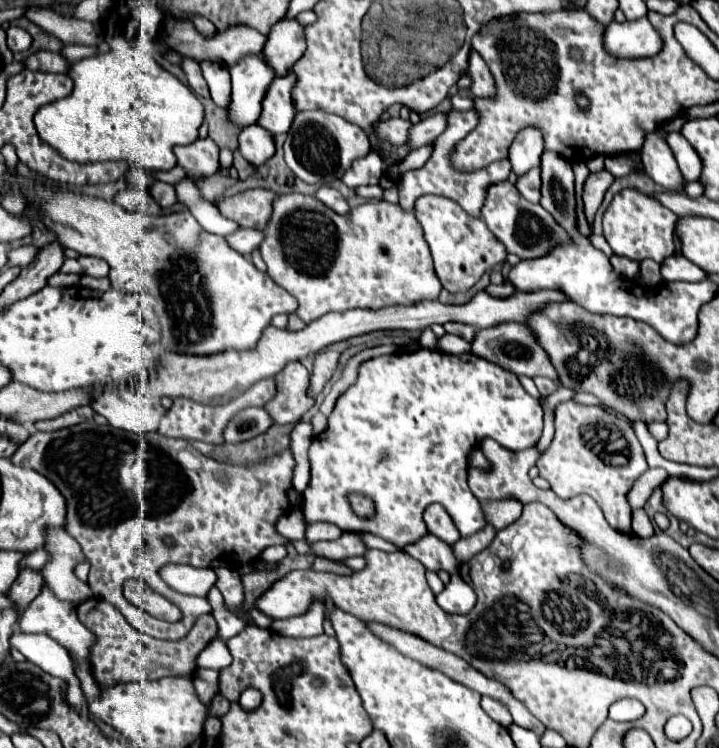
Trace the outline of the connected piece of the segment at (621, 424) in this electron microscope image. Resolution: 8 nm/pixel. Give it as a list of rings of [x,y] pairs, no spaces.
[[[566,401],[560,403],[554,411],[554,427],[554,439],[536,463],[540,477],[552,483],[552,491],[562,499],[576,497],[576,493],[590,495],[604,511],[612,529],[630,533],[632,509],[626,495],[632,489],[636,477],[640,477],[648,465],[628,421],[602,407],[588,407],[576,401]]]

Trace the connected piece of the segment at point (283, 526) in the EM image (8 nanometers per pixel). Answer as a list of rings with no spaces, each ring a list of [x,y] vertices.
[[[292,509],[292,513],[286,513],[284,517],[280,517],[280,521],[276,525],[278,533],[282,533],[288,539],[304,539],[306,527],[308,527],[308,523],[300,509]]]

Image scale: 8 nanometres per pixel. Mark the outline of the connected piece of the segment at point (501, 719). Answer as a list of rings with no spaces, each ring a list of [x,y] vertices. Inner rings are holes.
[[[482,696],[480,703],[482,709],[484,709],[494,721],[500,723],[503,727],[508,727],[512,724],[508,707],[505,707],[503,704],[492,698],[485,698],[485,696]]]

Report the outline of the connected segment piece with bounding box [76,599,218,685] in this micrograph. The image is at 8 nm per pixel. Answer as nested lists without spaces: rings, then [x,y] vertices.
[[[88,599],[82,605],[78,605],[76,611],[78,611],[78,619],[86,621],[84,623],[86,627],[94,627],[94,635],[98,639],[96,645],[92,647],[90,659],[92,659],[94,679],[100,685],[114,685],[114,683],[128,683],[128,681],[142,684],[144,680],[158,680],[166,676],[192,675],[196,671],[196,657],[218,635],[218,625],[210,613],[202,615],[184,639],[160,641],[132,627],[124,619],[124,615],[120,615],[120,611],[112,607],[108,601]]]

